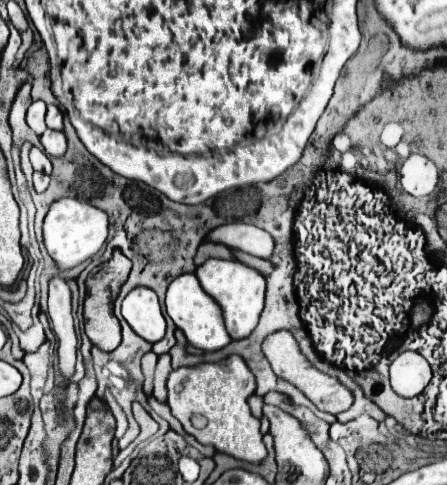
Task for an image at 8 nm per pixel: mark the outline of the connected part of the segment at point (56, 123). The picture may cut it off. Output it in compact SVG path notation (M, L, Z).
M54 104L48 106L46 124L48 124L48 128L52 128L52 130L62 130L62 112L60 112L58 106L54 106Z

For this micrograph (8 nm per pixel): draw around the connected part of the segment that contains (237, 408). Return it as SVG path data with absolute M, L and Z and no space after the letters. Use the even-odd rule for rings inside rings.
M230 356L216 364L200 364L192 368L178 368L168 378L168 406L184 426L184 430L194 436L200 444L210 444L218 452L246 460L250 464L260 464L266 458L266 446L260 434L260 420L252 416L248 406L248 396L256 390L256 378L248 370L240 356ZM202 414L208 424L204 430L194 428L190 418Z

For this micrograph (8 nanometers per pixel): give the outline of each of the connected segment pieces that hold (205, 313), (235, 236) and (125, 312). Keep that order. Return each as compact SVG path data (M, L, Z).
M180 274L180 278L170 282L168 292L166 292L166 312L174 320L174 324L184 332L186 340L194 348L214 352L214 350L224 348L232 340L224 328L220 306L202 290L194 274Z
M252 224L218 226L206 236L206 240L248 252L248 254L258 256L258 258L268 258L272 254L272 248L274 248L272 236L266 230L260 230Z
M150 288L132 290L122 302L122 316L146 342L154 344L164 338L166 320L162 316L158 296Z

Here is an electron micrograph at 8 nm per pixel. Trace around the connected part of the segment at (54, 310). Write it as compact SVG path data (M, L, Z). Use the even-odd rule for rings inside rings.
M54 276L50 280L48 296L48 316L52 320L52 330L58 336L58 362L64 376L72 376L76 364L76 334L72 322L72 296L64 278Z

